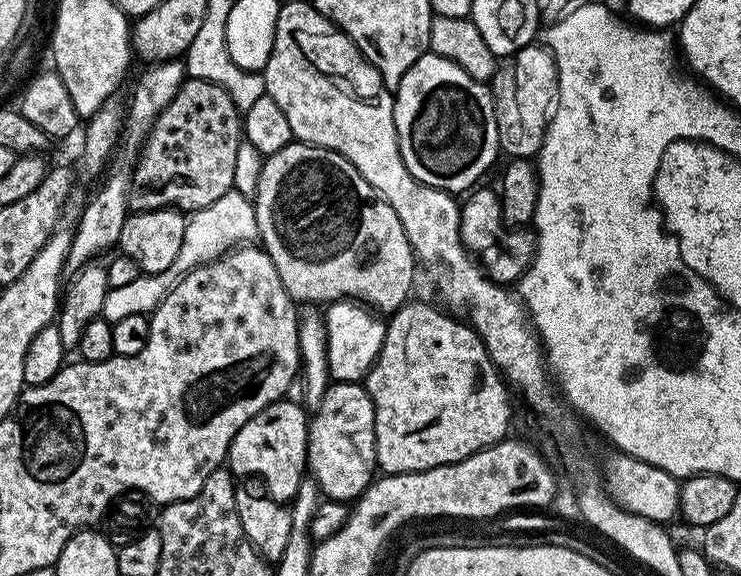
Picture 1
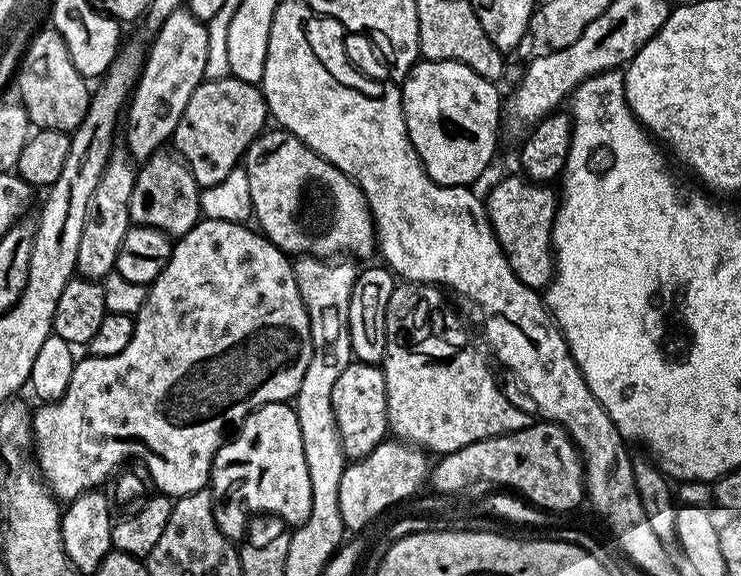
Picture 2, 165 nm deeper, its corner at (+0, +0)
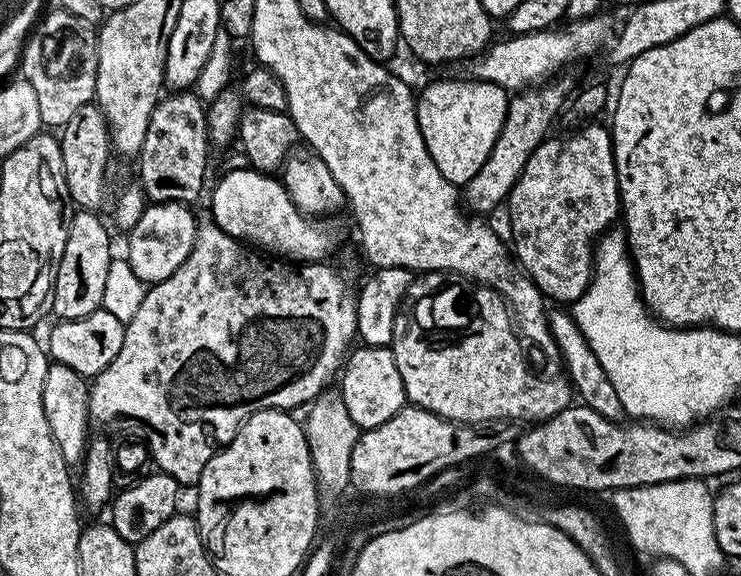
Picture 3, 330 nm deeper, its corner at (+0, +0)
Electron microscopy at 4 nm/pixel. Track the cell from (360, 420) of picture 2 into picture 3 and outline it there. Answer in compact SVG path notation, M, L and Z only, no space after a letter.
M360 346L354 352L343 365L342 375L338 380L338 396L344 401L347 413L360 430L382 426L382 422L390 422L390 418L394 418L394 414L398 414L406 406L402 374L398 374L391 347Z

